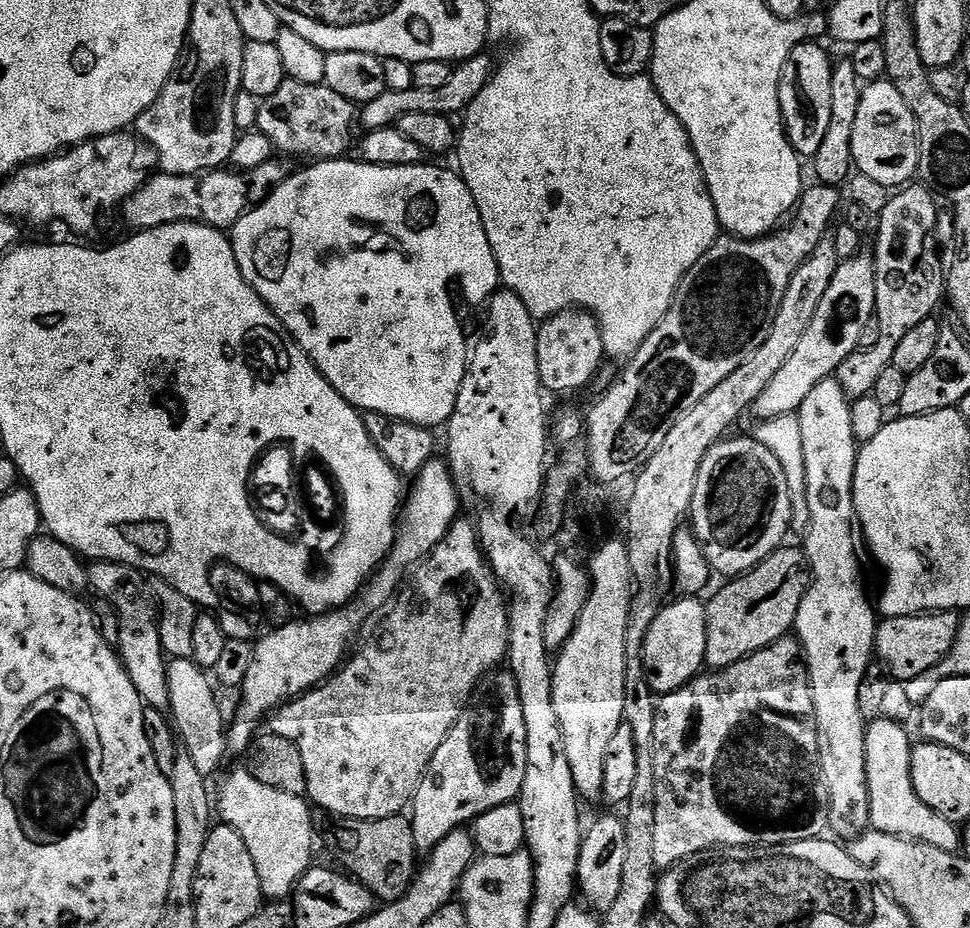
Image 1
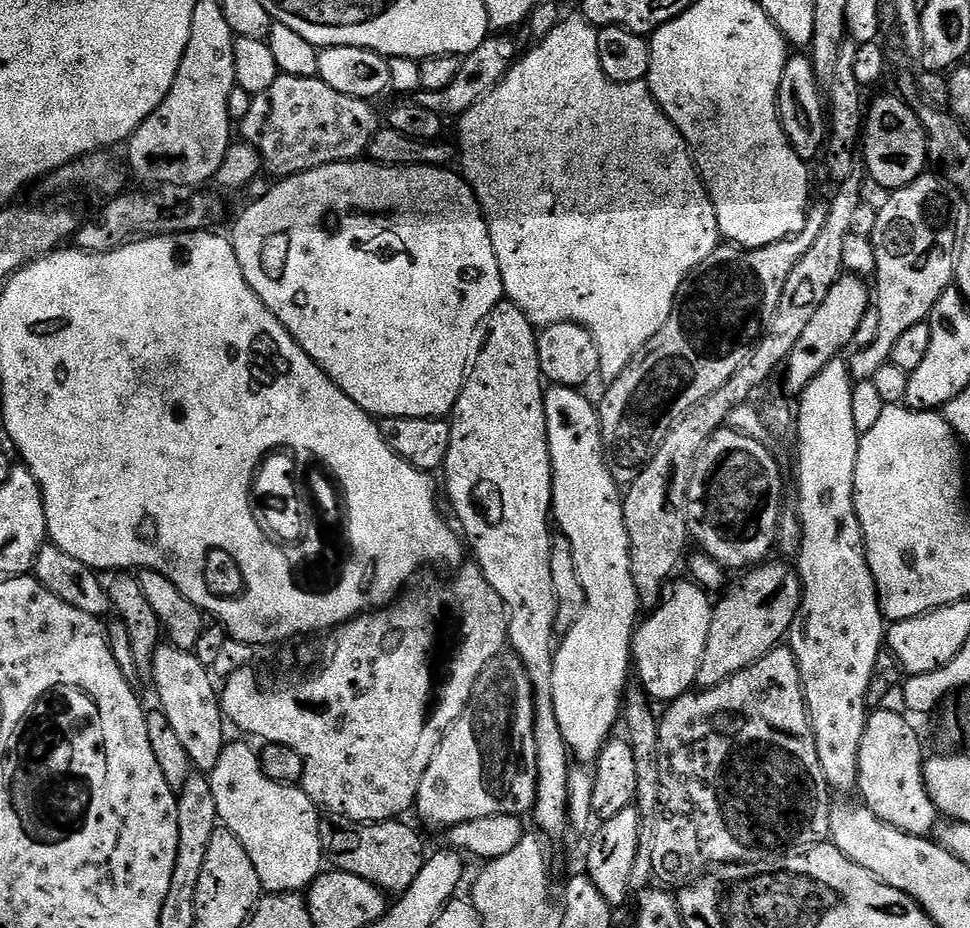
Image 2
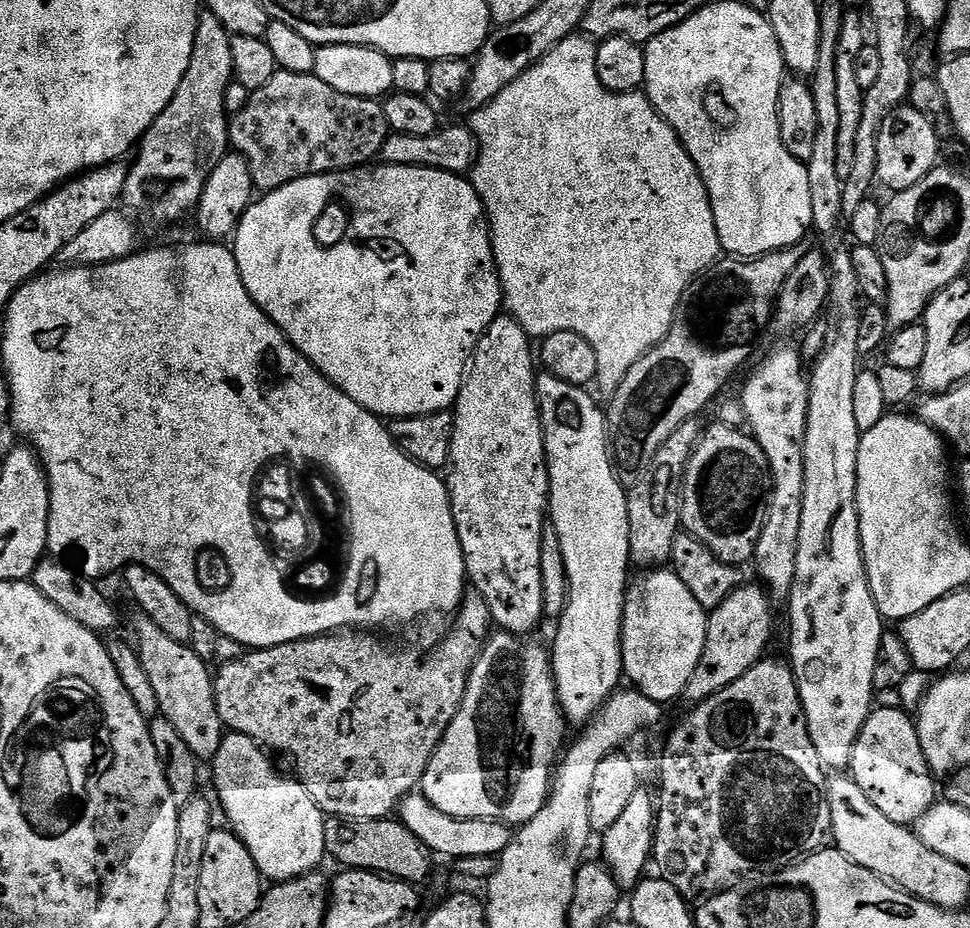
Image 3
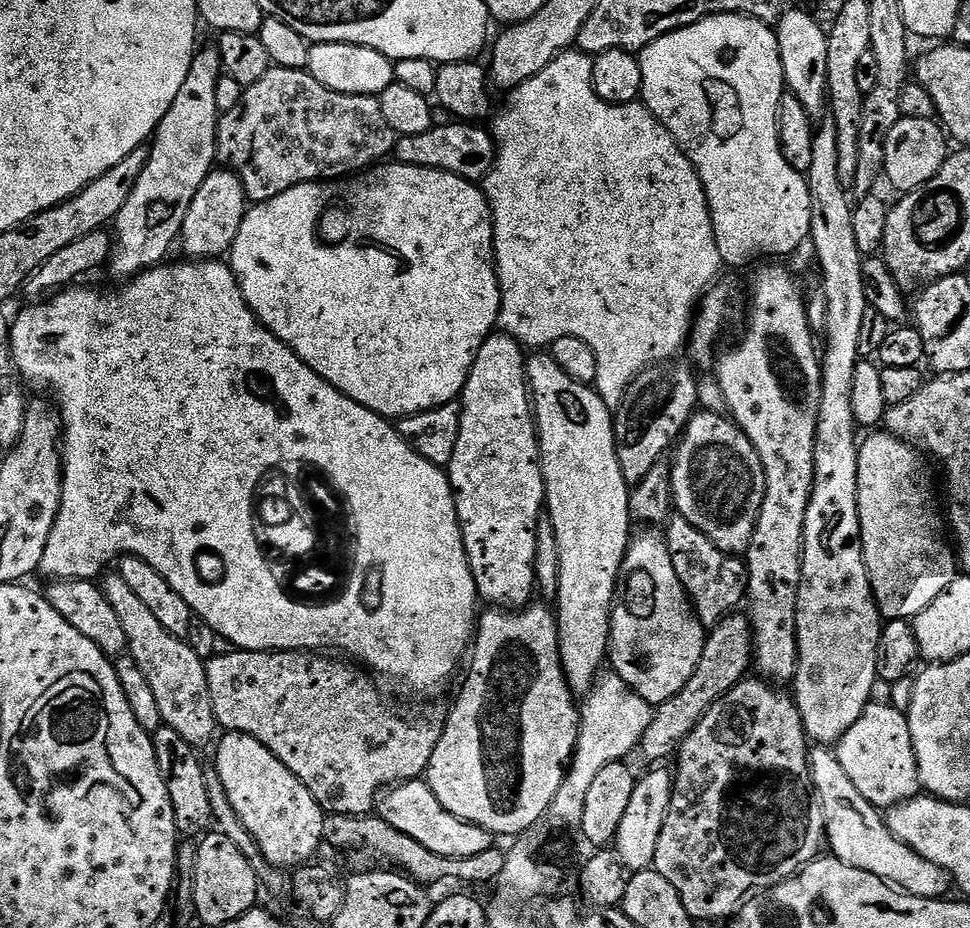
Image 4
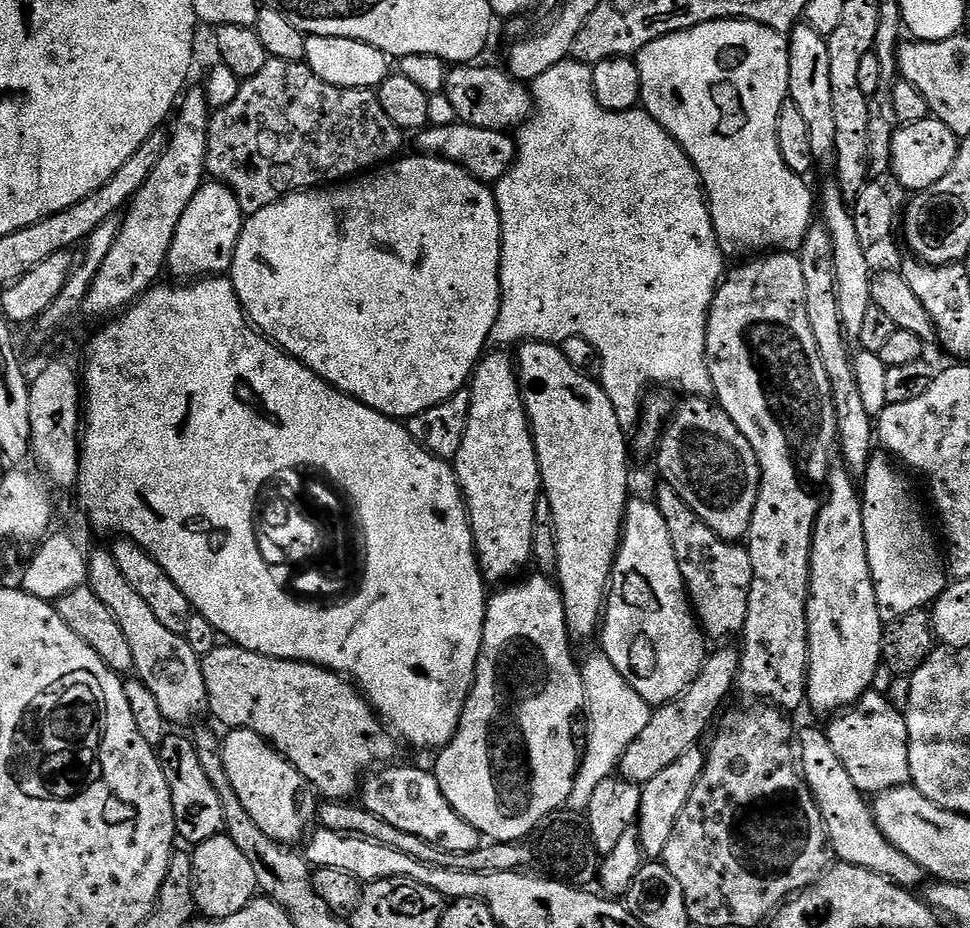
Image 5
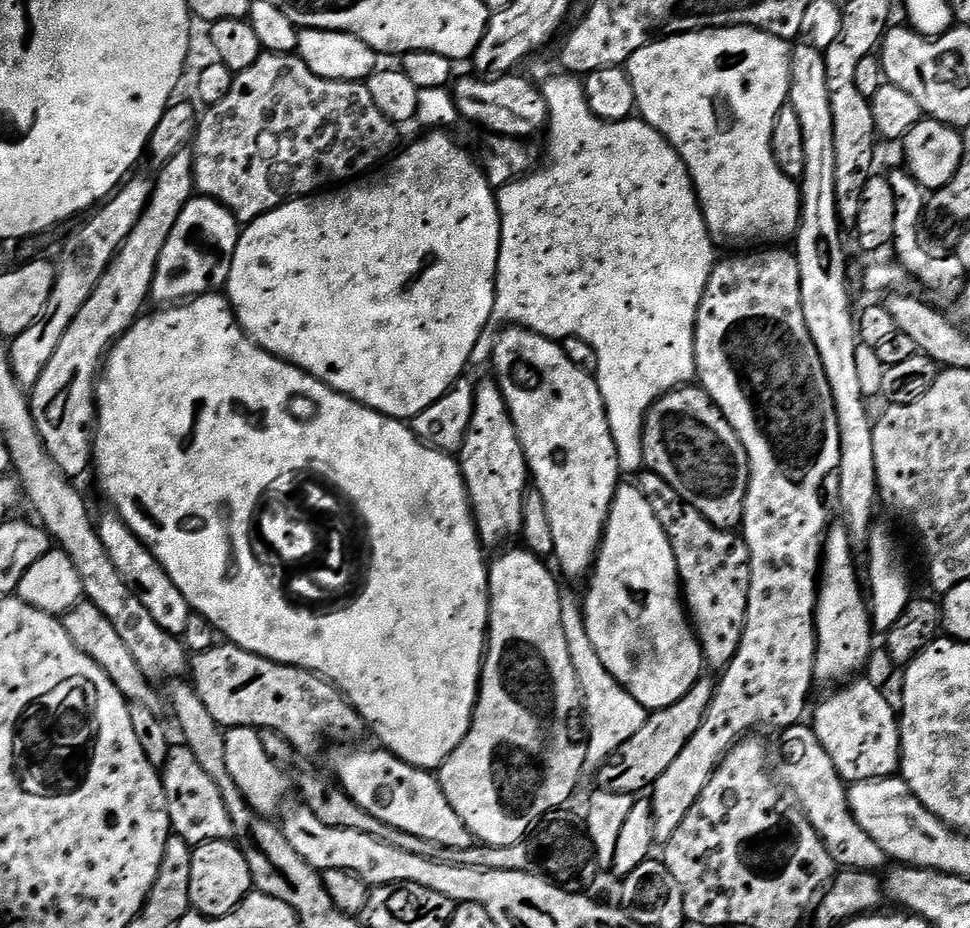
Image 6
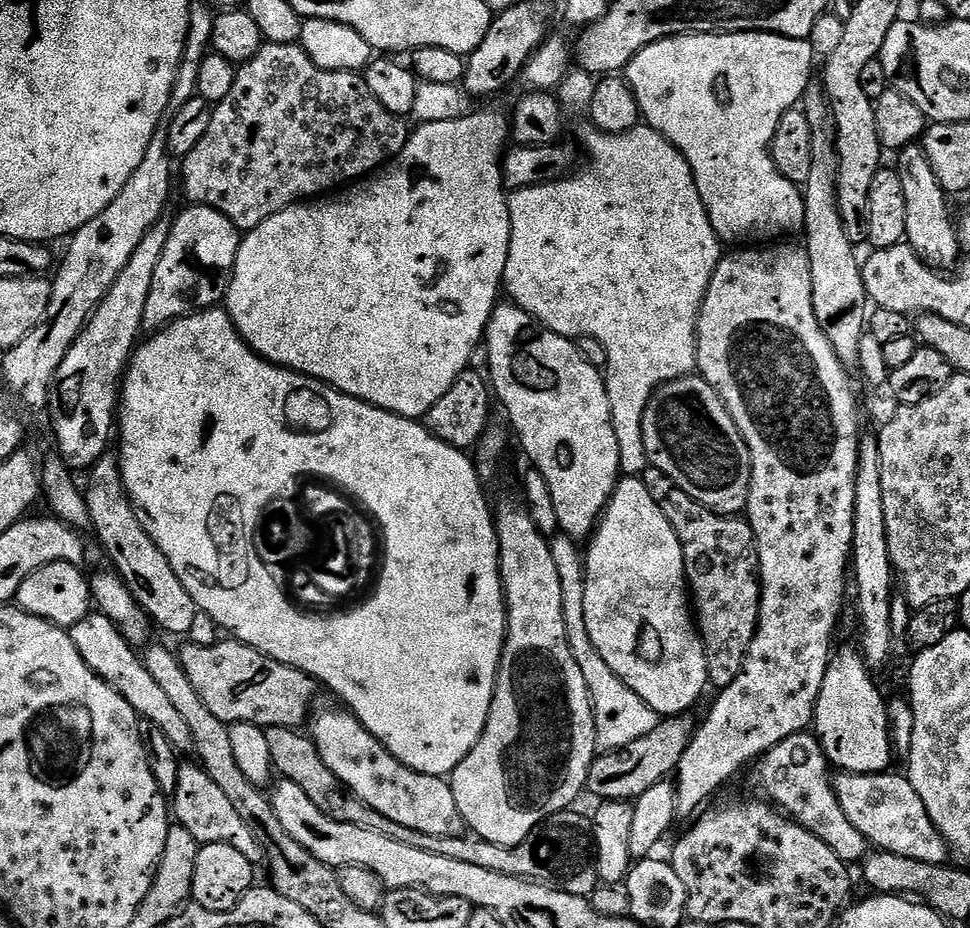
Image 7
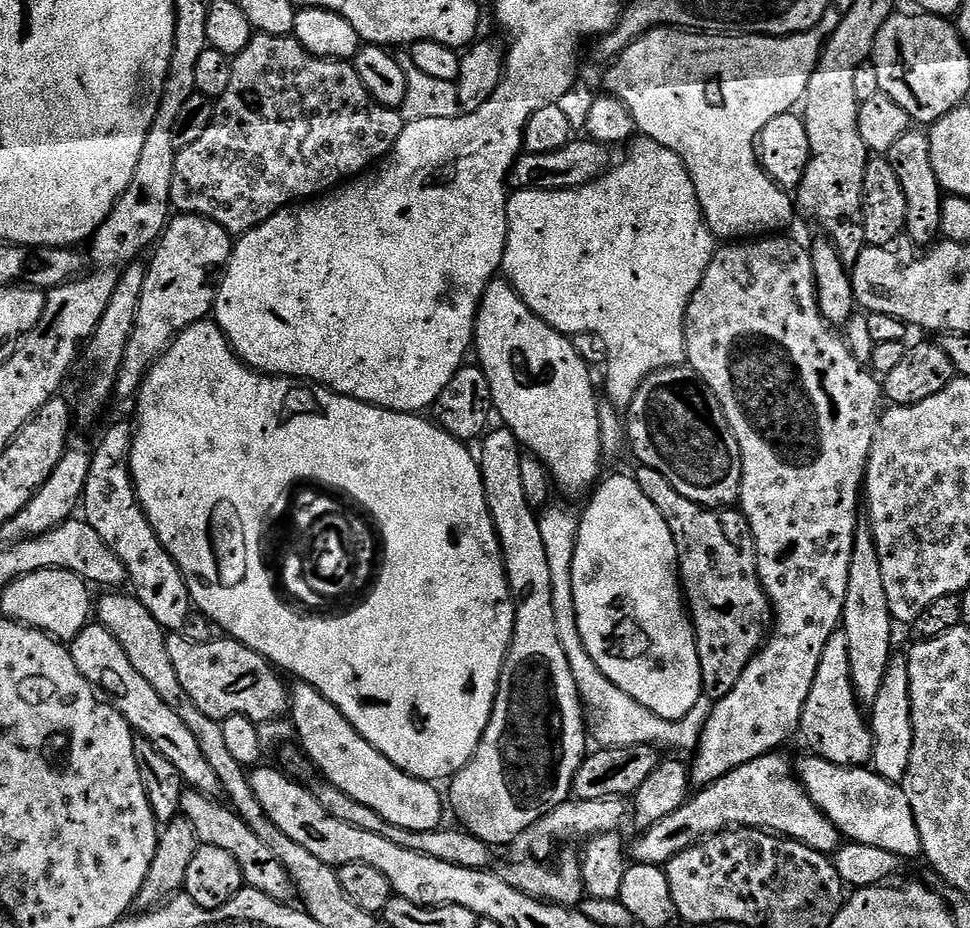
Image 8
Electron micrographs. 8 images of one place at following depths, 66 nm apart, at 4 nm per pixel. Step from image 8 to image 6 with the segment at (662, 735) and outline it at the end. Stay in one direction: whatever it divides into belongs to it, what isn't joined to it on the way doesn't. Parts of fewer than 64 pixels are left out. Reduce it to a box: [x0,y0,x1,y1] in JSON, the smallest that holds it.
[573,650,649,774]

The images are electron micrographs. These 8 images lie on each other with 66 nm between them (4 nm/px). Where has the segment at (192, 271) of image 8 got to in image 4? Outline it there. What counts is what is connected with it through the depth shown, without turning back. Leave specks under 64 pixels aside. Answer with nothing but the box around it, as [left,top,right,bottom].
[179,166,250,260]

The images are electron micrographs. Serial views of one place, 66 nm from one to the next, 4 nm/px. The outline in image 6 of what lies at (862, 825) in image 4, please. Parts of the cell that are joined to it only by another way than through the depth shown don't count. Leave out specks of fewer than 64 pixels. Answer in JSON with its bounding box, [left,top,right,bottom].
[779,723,886,873]

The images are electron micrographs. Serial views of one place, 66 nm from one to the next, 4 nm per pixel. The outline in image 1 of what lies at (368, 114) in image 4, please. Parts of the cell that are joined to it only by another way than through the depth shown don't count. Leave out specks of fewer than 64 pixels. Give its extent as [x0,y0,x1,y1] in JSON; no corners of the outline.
[255,78,358,162]

